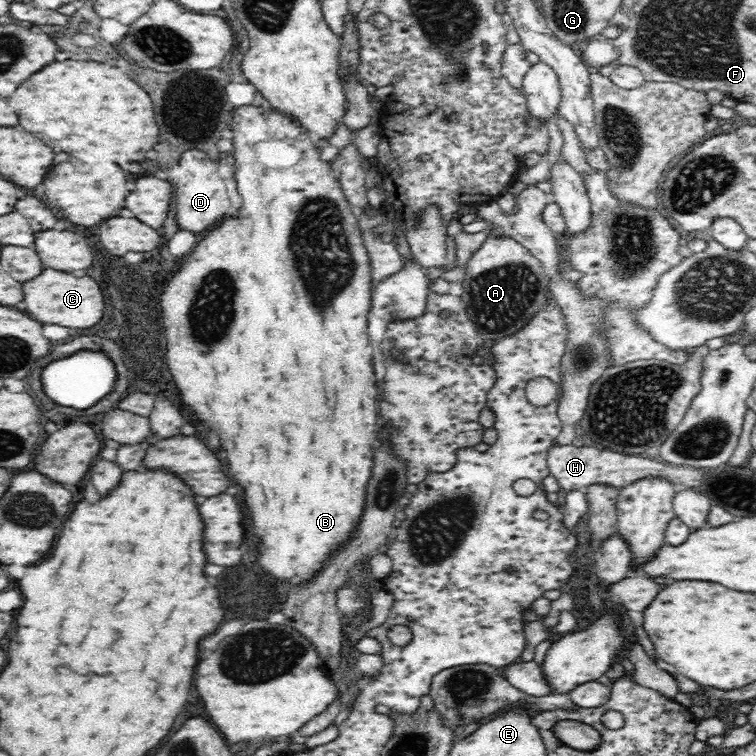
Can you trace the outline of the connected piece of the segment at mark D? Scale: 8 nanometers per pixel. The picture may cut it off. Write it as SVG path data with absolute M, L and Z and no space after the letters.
M202 148L184 150L178 168L174 168L174 186L176 186L176 208L178 208L178 224L192 232L204 232L210 226L218 224L230 208L226 184L220 178L214 160Z

